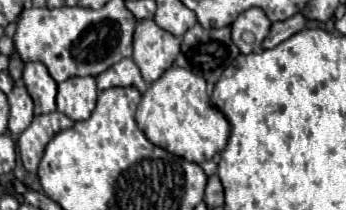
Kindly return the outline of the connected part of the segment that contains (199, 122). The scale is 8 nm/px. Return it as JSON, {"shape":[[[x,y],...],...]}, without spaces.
{"shape":[[[171,66],[159,80],[149,84],[137,108],[135,122],[155,146],[195,164],[211,160],[215,154],[219,154],[229,136],[229,122],[211,104],[207,82],[179,66]]]}

